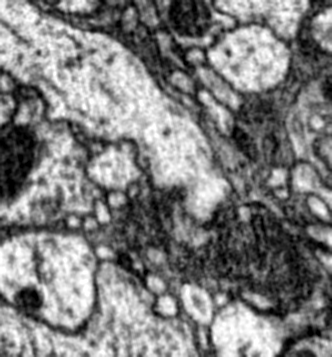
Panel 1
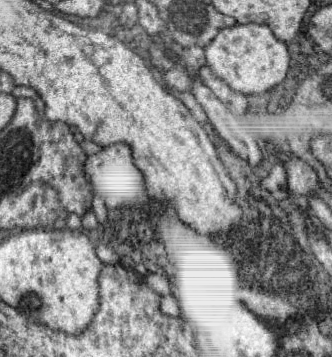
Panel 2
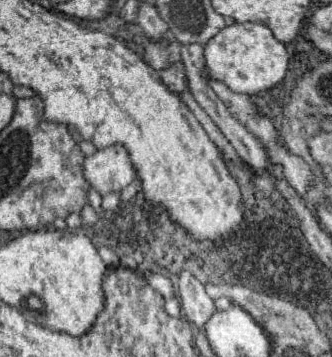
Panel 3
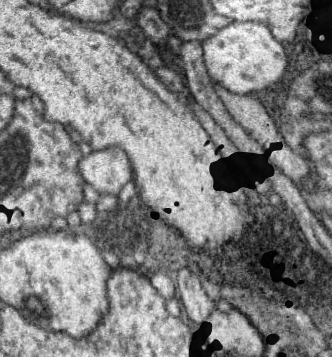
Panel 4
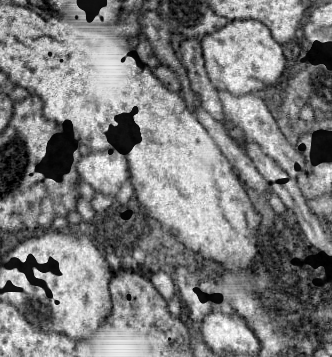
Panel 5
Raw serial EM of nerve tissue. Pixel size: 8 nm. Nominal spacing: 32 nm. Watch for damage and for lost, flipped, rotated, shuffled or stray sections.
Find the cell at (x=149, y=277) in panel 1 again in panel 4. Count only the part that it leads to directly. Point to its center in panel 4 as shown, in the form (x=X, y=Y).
(x=163, y=284)

